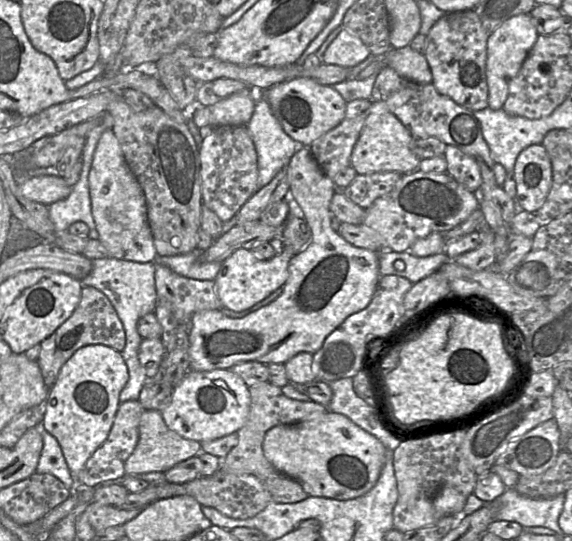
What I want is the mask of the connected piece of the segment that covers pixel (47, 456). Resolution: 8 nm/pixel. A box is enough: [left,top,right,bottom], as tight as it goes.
[33,423,76,490]

